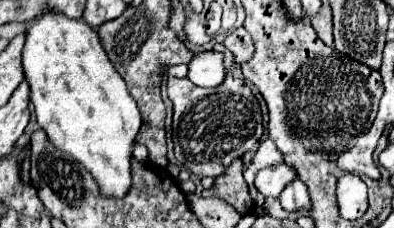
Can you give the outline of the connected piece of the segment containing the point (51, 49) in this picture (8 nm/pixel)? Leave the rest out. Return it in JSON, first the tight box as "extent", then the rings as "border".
{"extent":[23,16,141,200],"border":[[[41,16],[41,20],[25,24],[27,40],[23,48],[23,68],[25,80],[31,86],[31,102],[35,108],[37,124],[45,130],[49,142],[61,150],[69,152],[79,164],[83,164],[99,186],[101,198],[123,200],[133,184],[131,160],[135,138],[141,130],[141,114],[137,104],[131,100],[125,80],[117,74],[107,52],[101,46],[97,32],[81,18],[69,20],[67,16]]]}

